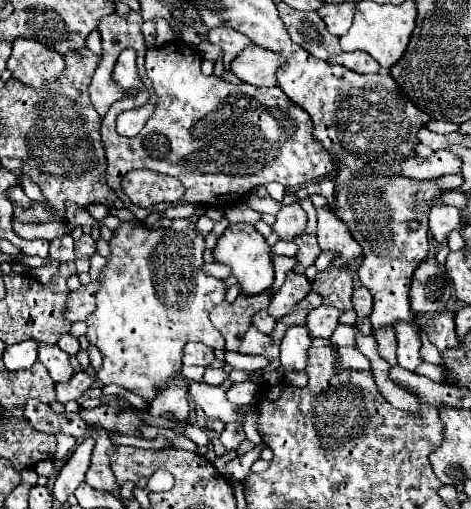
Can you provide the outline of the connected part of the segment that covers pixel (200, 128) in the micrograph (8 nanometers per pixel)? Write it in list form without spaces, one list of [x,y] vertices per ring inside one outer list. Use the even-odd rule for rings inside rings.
[[[184,41],[150,49],[146,53],[146,77],[152,81],[158,101],[142,131],[136,137],[122,137],[116,133],[116,123],[108,113],[102,119],[100,135],[108,159],[106,181],[140,221],[144,221],[150,211],[161,212],[170,205],[161,203],[140,209],[130,203],[120,183],[132,169],[152,169],[180,179],[186,193],[178,205],[194,203],[214,207],[224,207],[218,205],[218,201],[238,201],[250,193],[250,189],[270,181],[292,189],[336,171],[338,159],[314,139],[310,115],[296,103],[290,103],[280,87],[234,85],[216,75],[206,77],[200,73],[200,63],[202,55]]]

